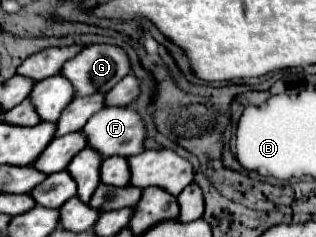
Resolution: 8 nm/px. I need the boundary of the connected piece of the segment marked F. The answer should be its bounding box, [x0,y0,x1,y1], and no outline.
[81,107,145,159]

